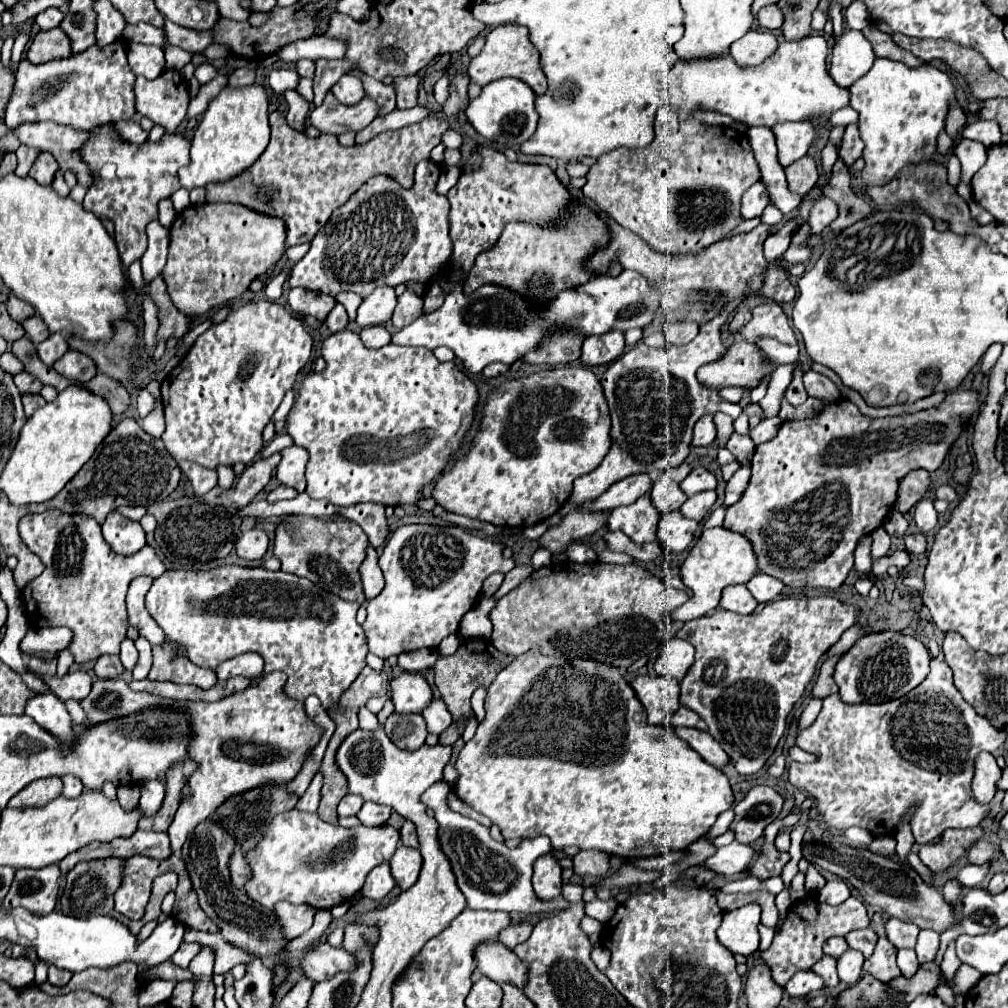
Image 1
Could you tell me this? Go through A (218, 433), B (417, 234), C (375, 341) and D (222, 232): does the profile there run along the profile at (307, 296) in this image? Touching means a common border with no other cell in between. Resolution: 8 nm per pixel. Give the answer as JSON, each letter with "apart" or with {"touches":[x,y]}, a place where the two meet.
{"A":{"touches":[292,312]},"B":{"touches":[312,291]},"C":"apart","D":"apart"}

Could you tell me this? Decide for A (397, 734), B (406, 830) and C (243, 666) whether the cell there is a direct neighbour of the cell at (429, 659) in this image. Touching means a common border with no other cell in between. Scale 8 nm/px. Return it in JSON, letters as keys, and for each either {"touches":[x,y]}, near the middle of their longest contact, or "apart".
{"A":"apart","B":"apart","C":"apart"}

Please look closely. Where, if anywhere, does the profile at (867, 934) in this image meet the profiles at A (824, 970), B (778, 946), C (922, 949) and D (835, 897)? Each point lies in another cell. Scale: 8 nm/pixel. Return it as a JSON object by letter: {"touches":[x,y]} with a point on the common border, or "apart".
{"A":"apart","B":{"touches":[856,929]},"C":"apart","D":"apart"}

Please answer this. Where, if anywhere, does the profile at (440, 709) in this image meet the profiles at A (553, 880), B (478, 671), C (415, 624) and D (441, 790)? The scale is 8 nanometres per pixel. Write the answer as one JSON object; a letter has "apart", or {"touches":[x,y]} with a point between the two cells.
{"A":"apart","B":{"touches":[450,713]},"C":"apart","D":"apart"}

